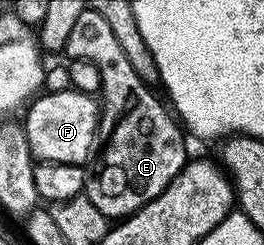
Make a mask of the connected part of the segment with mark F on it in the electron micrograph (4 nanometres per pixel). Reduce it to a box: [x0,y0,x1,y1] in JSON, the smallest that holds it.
[24,88,100,166]

